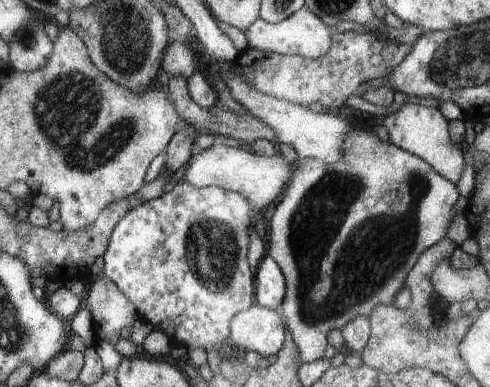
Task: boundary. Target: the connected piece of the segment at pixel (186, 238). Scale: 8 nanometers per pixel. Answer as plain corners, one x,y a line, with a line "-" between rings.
180,182
156,200
132,208
116,224
102,256
102,276
130,300
142,322
168,336
176,352
184,352
188,346
196,346
204,354
212,346
224,352
220,346
230,336
230,320
254,306
254,274
250,272
246,254
248,230
254,226
252,218
254,210
242,194
222,188
194,188

